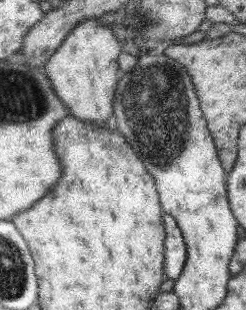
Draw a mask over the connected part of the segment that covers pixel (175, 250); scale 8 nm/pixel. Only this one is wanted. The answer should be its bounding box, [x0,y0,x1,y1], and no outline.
[161,213,185,280]

